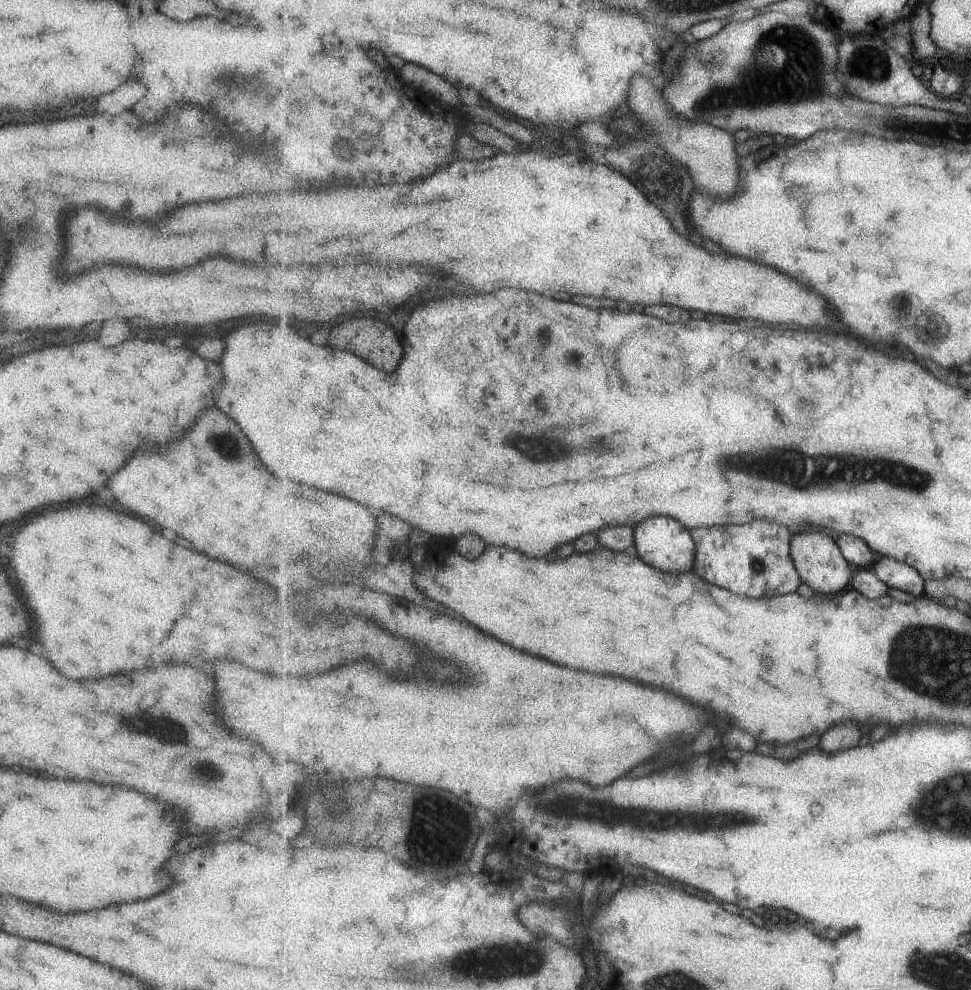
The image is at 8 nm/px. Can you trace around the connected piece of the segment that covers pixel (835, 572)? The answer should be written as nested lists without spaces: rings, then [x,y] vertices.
[[[825,532],[795,534],[791,541],[792,557],[801,578],[816,593],[835,594],[851,587],[856,568],[839,548],[838,542]]]

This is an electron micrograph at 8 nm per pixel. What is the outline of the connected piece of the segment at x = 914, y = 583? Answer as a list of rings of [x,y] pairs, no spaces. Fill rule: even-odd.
[[[880,556],[871,568],[891,588],[911,593],[917,598],[926,592],[926,580],[923,575],[913,566],[907,566],[905,562]]]

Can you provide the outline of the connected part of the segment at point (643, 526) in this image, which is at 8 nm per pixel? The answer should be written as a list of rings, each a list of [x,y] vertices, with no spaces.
[[[650,516],[634,528],[636,548],[641,558],[665,572],[693,572],[697,556],[697,542],[682,522],[670,516]]]

